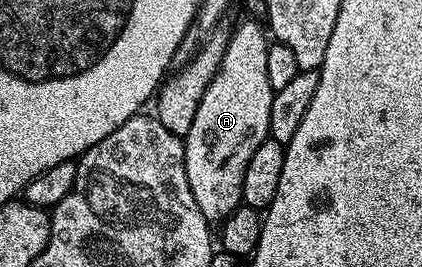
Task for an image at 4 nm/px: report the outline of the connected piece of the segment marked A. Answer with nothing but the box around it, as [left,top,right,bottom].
[183,19,274,223]

